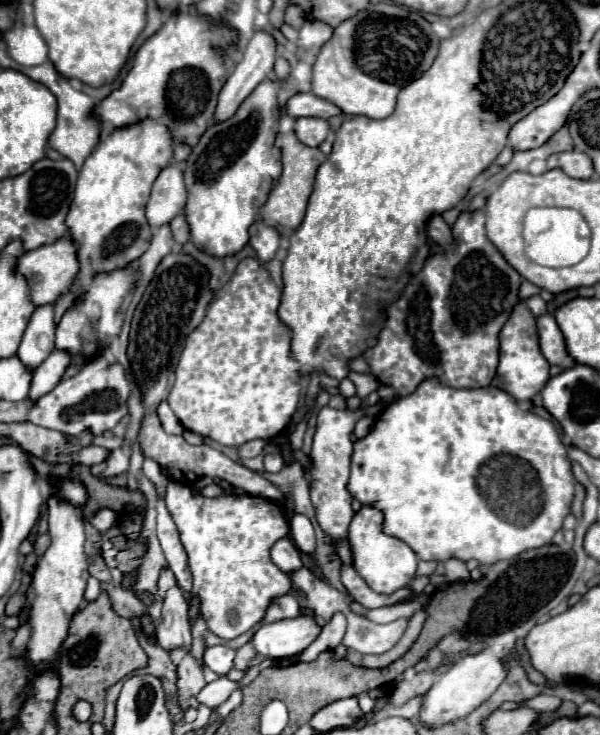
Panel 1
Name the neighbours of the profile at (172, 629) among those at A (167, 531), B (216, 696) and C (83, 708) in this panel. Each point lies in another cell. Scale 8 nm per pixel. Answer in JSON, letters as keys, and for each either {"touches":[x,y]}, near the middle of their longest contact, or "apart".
{"A":{"touches":[181,589]},"B":"apart","C":"apart"}

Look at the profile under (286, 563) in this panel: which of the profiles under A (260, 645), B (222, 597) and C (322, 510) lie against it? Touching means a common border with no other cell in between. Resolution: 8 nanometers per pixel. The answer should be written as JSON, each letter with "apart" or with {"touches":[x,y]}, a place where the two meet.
{"A":"apart","B":{"touches":[272,560]},"C":"apart"}

